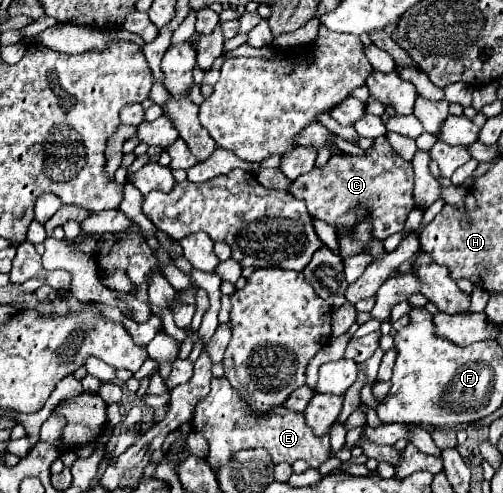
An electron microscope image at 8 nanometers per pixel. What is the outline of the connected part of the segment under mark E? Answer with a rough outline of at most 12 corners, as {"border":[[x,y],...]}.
{"border":[[224,377],[196,405],[194,427],[212,469],[238,449],[266,447],[274,463],[328,459],[302,413],[256,419]]}

